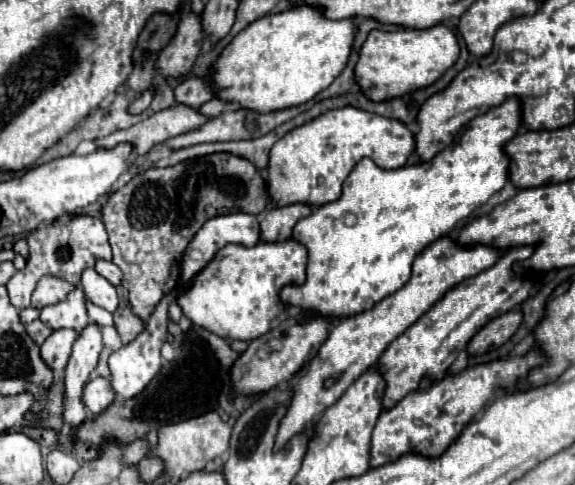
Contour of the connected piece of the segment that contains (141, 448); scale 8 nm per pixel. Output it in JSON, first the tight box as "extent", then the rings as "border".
{"extent":[122,440,150,466],"border":[[[136,440],[134,444],[130,444],[130,446],[124,450],[124,454],[122,454],[122,464],[124,464],[124,466],[134,466],[134,464],[138,464],[138,462],[142,460],[142,456],[146,454],[148,448],[150,448],[150,446],[148,446],[146,440]]]}

